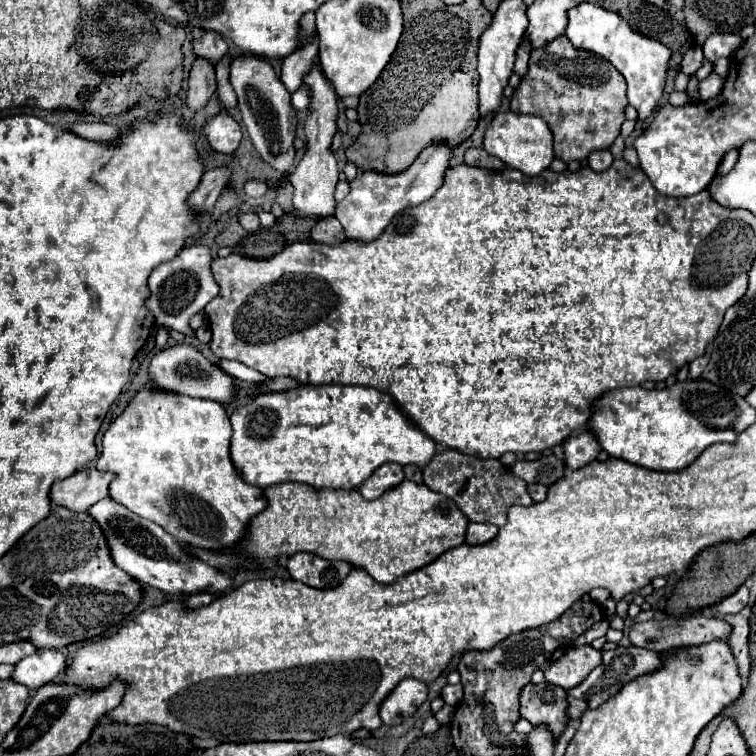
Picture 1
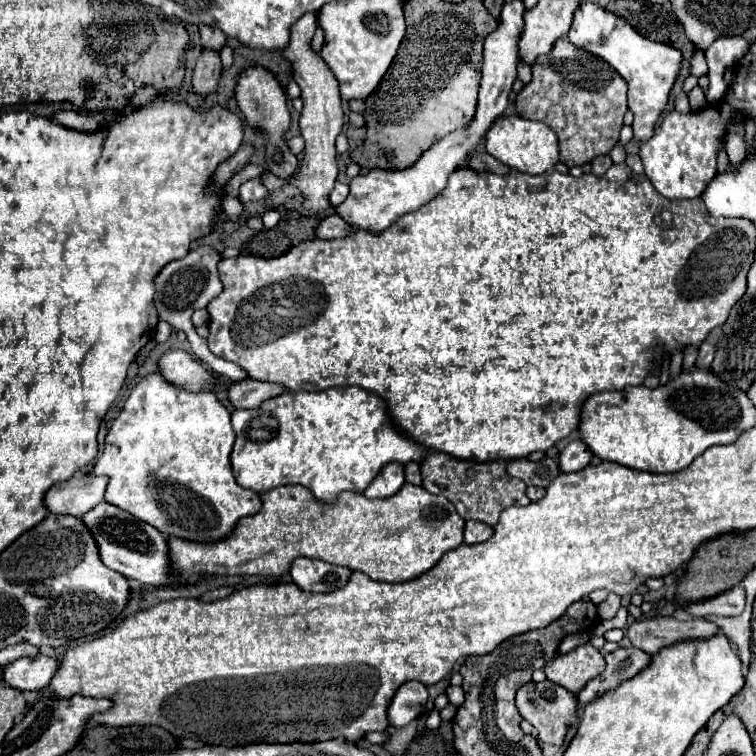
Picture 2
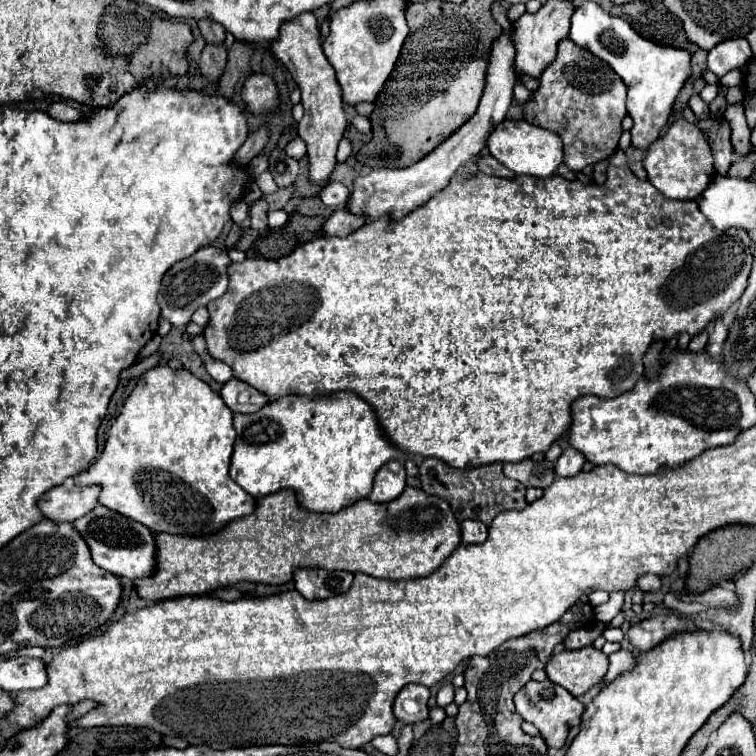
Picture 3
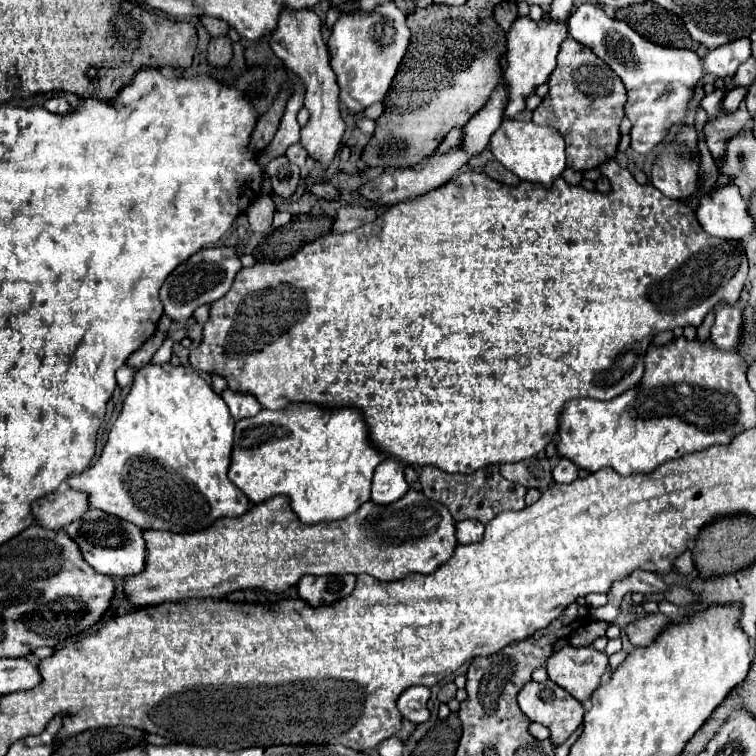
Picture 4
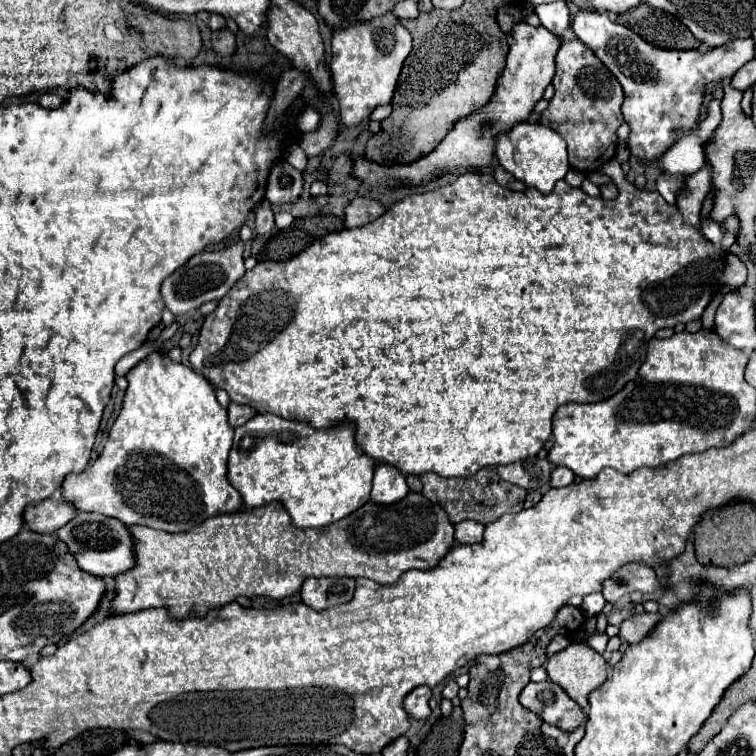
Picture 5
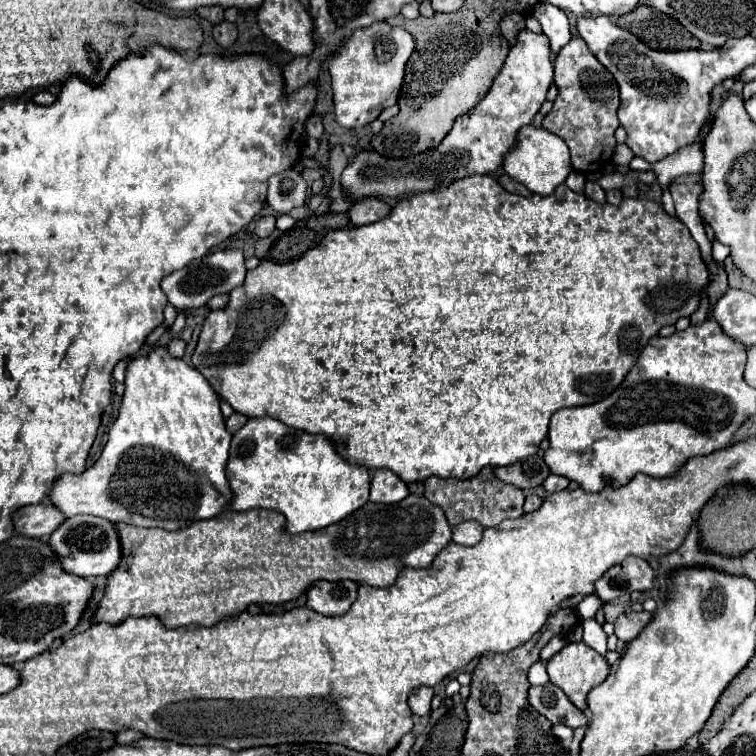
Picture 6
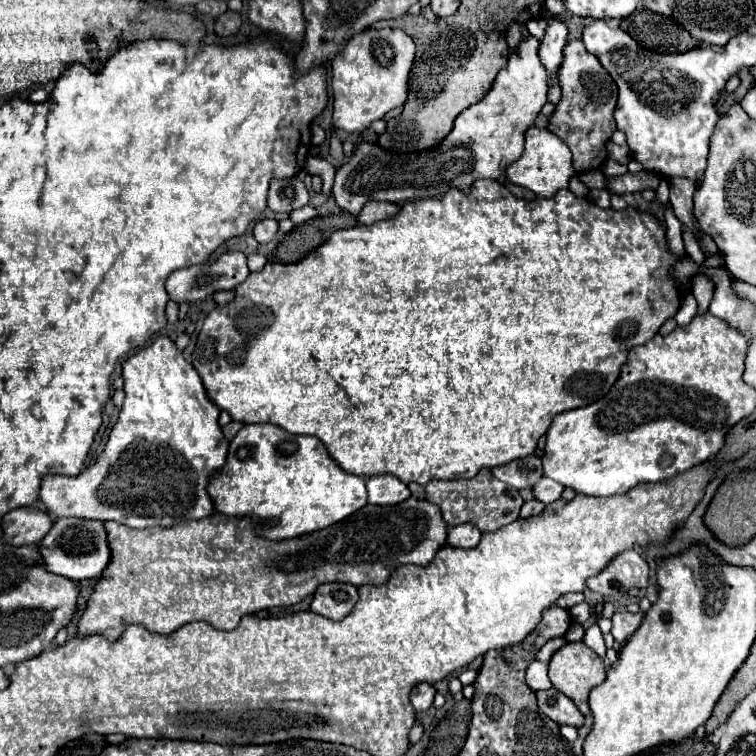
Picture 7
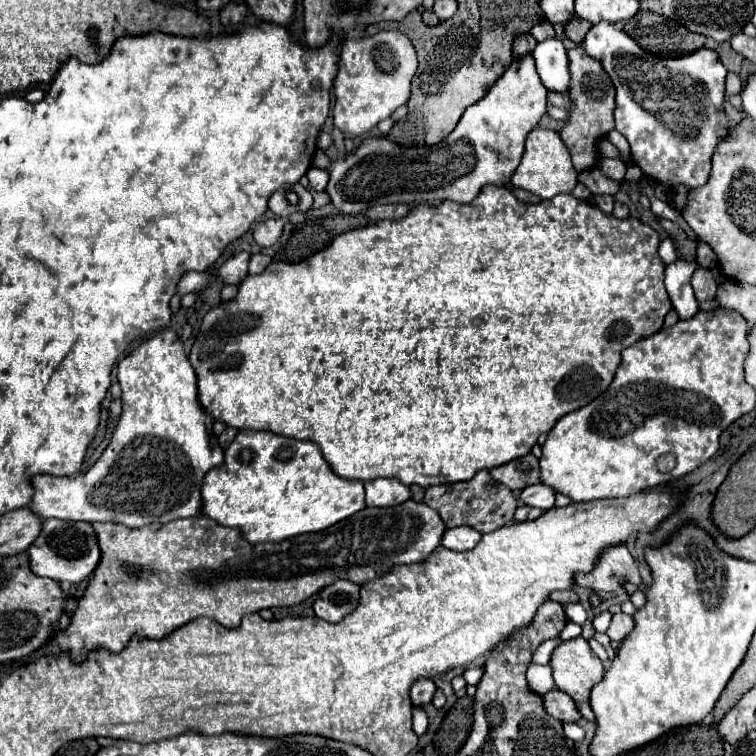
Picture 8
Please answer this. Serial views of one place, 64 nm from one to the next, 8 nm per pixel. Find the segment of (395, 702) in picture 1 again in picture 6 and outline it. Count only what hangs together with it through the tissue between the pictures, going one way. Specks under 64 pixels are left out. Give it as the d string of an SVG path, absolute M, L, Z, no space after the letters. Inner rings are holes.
M420 686L416 688L410 698L408 698L408 706L412 710L412 714L418 714L418 716L426 716L430 712L430 700L434 696L434 690L430 686Z

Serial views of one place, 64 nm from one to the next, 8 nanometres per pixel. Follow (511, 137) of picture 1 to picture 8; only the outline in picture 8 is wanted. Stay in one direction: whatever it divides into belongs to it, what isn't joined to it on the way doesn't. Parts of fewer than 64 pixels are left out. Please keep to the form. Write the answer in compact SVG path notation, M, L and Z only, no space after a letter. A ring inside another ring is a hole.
M534 128L528 138L526 138L526 150L522 156L520 166L514 170L510 178L512 186L524 188L540 198L552 198L560 192L572 192L572 188L578 182L578 172L572 166L570 152L560 140L560 136L554 130L544 130L544 128Z

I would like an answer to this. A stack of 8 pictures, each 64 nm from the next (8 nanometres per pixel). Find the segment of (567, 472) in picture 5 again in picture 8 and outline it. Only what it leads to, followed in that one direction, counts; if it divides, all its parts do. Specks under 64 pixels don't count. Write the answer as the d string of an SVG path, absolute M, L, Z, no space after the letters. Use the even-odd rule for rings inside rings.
M540 482L524 488L522 494L520 494L522 504L536 506L536 508L542 508L542 510L552 508L554 500L556 500L556 492L552 492L552 488L548 488L548 484L540 484Z

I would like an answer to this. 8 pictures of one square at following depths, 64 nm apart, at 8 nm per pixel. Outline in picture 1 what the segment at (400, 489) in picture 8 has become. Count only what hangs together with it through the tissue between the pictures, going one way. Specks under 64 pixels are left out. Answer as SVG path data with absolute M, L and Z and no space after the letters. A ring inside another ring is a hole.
M388 462L388 464L382 464L380 468L376 468L376 472L372 472L370 480L364 480L364 484L360 484L358 492L364 498L374 500L376 496L382 496L384 490L400 484L402 480L404 480L402 466L396 462Z

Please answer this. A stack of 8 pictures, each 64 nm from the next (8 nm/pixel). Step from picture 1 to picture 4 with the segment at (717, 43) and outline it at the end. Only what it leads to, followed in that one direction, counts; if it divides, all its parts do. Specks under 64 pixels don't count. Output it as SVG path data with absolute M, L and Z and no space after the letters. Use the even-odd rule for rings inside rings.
M580 4L576 8L576 12L568 18L568 26L570 26L570 36L574 40L578 40L582 46L588 46L598 58L602 58L624 82L626 90L628 90L628 102L626 102L626 116L630 118L630 122L634 124L630 130L632 136L632 150L640 152L640 154L648 154L652 152L666 136L670 126L680 126L684 116L686 116L686 106L692 98L692 88L696 86L696 82L702 78L702 72L708 70L714 76L734 76L738 66L742 62L746 62L750 58L750 40L748 37L722 44L720 48L714 48L708 52L708 56L704 60L700 60L692 50L678 50L678 48L664 48L658 44L652 44L648 40L644 40L640 34L636 34L624 20L616 20L606 16L606 12L596 6L596 4Z

